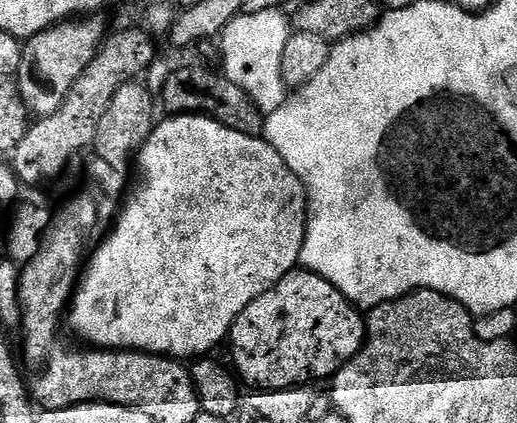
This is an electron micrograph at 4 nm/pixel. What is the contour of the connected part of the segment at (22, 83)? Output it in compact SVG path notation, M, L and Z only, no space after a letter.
M90 16L85 20L67 20L42 30L38 34L25 39L22 47L22 59L16 75L16 85L22 94L22 99L27 111L35 119L44 116L52 116L56 108L68 96L72 84L80 80L80 72L92 64L92 60L98 55L108 29L98 16Z

